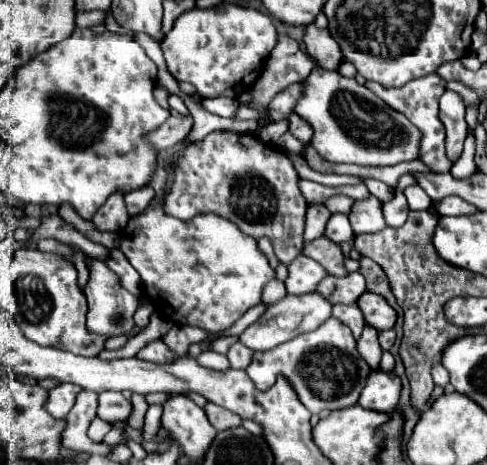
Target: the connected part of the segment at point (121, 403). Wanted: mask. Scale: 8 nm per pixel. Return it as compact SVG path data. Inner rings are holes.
M107 390L105 394L99 394L99 406L97 406L97 416L109 424L115 422L125 422L131 414L131 404L125 400L121 392L111 392Z

